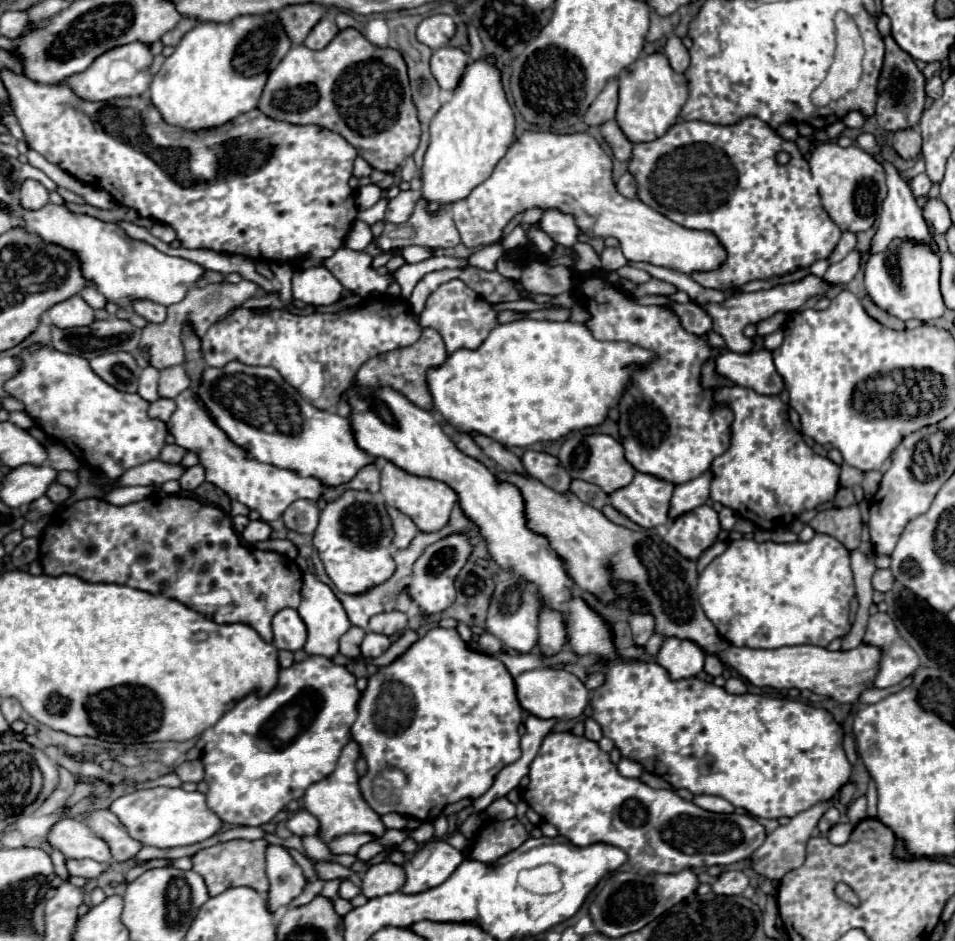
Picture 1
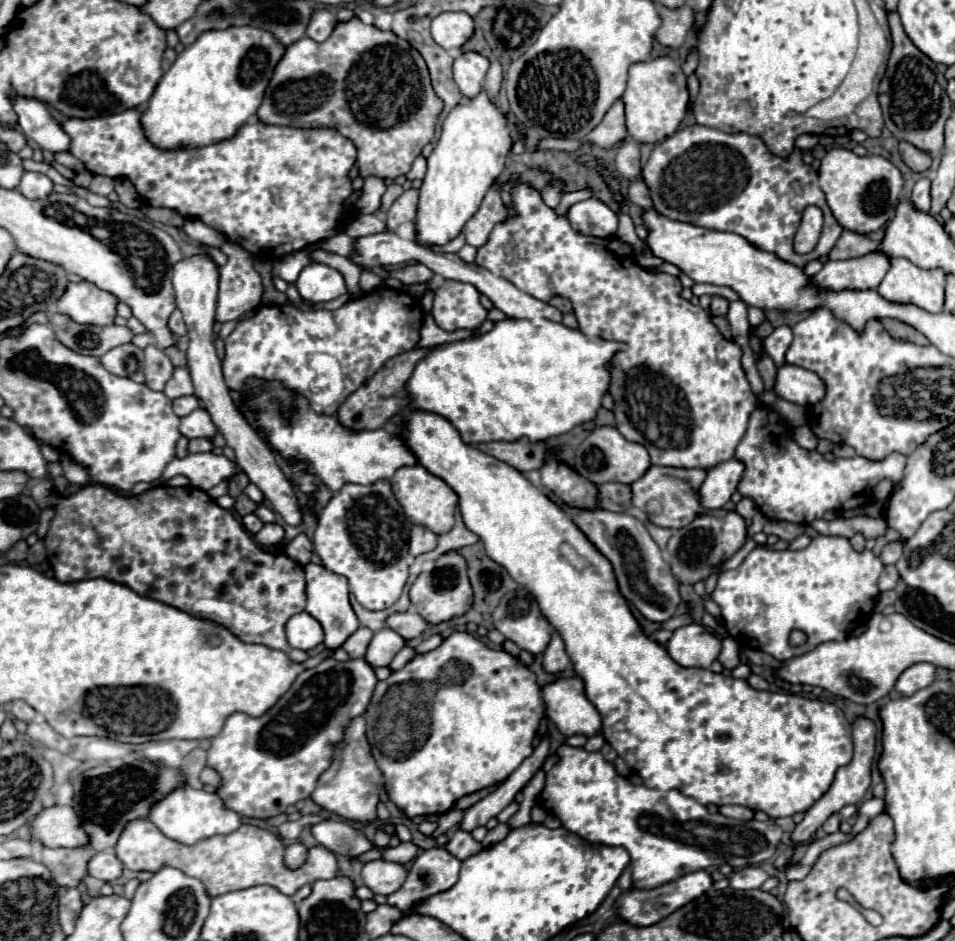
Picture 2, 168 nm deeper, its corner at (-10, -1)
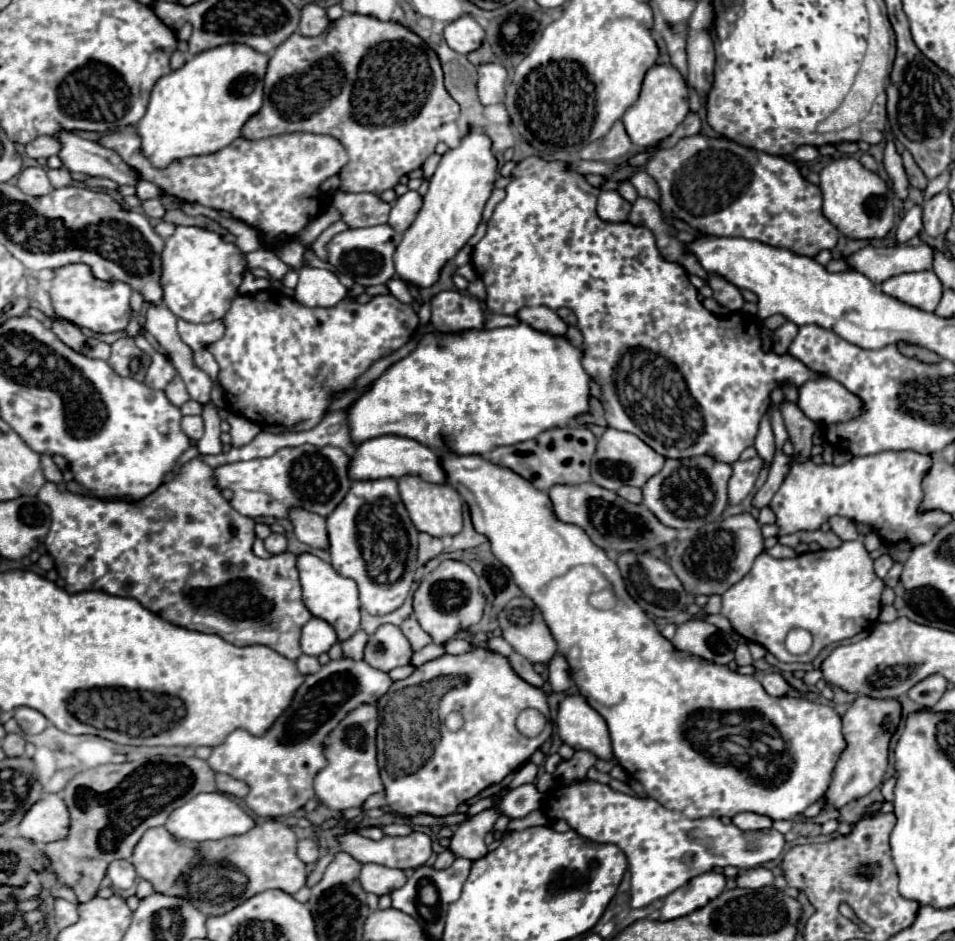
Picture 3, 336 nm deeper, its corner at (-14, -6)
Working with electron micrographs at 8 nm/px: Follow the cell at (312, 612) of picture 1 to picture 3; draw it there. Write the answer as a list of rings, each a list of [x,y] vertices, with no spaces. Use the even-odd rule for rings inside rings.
[[[309,552],[297,554],[297,570],[299,570],[301,588],[303,588],[303,604],[309,608],[309,612],[317,618],[327,620],[337,630],[339,642],[351,638],[351,634],[359,630],[359,608],[361,606],[359,606],[357,584],[337,574],[329,562]]]

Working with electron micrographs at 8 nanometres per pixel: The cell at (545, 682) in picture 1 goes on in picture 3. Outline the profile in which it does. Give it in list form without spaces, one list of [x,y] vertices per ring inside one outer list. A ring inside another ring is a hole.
[[[567,696],[557,714],[559,736],[573,750],[587,750],[601,760],[611,760],[611,740],[605,720],[587,706],[583,696]]]

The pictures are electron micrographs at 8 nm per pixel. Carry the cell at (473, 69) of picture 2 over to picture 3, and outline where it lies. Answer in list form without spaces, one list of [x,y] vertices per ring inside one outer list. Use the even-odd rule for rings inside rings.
[[[481,64],[479,68],[479,98],[485,106],[501,104],[505,100],[505,82],[507,70],[501,64]]]

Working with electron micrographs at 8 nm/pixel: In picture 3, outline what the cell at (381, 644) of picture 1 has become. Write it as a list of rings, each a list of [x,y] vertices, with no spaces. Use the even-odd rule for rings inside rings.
[[[383,624],[369,636],[365,646],[363,660],[383,672],[389,672],[397,666],[405,666],[411,662],[413,650],[401,628],[393,624]]]

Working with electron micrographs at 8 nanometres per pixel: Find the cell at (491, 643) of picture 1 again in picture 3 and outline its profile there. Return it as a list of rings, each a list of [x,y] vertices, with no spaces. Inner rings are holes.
[[[513,652],[513,654],[509,656],[509,664],[511,664],[511,668],[513,668],[513,670],[515,670],[527,684],[537,686],[537,688],[541,688],[541,686],[545,684],[545,680],[533,670],[533,664],[527,662],[527,658],[523,658],[521,654]]]

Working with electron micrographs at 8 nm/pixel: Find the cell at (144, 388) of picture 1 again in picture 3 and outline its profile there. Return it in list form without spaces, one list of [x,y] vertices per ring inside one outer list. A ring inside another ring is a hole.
[[[137,336],[135,338],[135,344],[141,348],[141,350],[147,350],[147,354],[151,354],[151,366],[149,366],[149,372],[145,376],[145,384],[153,390],[165,390],[165,386],[171,382],[171,378],[177,374],[177,370],[173,368],[171,360],[159,352],[155,352],[151,348],[151,344],[143,338],[143,336]]]

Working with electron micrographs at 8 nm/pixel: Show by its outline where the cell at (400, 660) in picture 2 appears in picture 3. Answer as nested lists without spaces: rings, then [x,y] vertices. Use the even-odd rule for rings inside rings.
[[[429,644],[429,646],[425,646],[425,648],[421,648],[421,650],[417,650],[417,652],[413,654],[411,664],[413,664],[413,666],[421,666],[421,664],[425,664],[425,662],[431,662],[431,660],[443,656],[443,654],[445,654],[445,648],[443,648],[443,646]]]

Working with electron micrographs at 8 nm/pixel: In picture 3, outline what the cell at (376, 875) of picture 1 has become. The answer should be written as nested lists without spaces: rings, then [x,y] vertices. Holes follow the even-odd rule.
[[[363,864],[359,882],[365,892],[383,896],[401,888],[407,882],[407,876],[403,870],[393,870],[393,868],[379,866],[379,864]]]

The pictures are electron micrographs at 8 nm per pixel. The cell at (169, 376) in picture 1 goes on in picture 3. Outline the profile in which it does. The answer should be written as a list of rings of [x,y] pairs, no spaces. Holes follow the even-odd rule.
[[[175,376],[175,378],[167,384],[167,388],[165,388],[165,396],[167,396],[169,402],[175,404],[175,406],[183,406],[183,404],[189,400],[187,388],[185,388],[185,384],[183,384],[183,380],[181,380],[179,376]]]

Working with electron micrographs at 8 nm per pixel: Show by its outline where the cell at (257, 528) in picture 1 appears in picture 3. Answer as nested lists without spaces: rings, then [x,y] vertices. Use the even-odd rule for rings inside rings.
[[[271,534],[265,538],[265,550],[269,554],[283,554],[287,550],[287,538],[283,534]]]

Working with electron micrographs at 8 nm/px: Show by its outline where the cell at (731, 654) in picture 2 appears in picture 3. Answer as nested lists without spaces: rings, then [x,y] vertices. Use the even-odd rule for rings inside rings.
[[[739,644],[737,650],[735,650],[735,660],[739,666],[745,666],[745,664],[753,664],[753,658],[751,658],[751,652],[749,652],[749,646],[747,644]]]

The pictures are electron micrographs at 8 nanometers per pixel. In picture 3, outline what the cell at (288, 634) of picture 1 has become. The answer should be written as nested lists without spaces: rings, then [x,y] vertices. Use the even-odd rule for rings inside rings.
[[[311,618],[305,624],[303,634],[301,634],[301,650],[311,656],[319,656],[323,652],[329,652],[329,648],[337,642],[339,640],[337,640],[335,628],[321,618]]]

